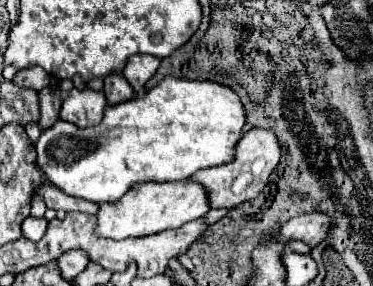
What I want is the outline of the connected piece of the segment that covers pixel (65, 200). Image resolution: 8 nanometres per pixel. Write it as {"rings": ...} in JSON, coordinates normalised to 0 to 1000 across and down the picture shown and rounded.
{"rings":[[[121,636],[115,650],[105,650],[94,678],[110,678],[121,692],[121,706],[126,706],[126,727],[142,727],[142,734],[223,741],[223,748],[260,748],[260,734],[265,734],[265,713],[244,713],[233,699],[212,699],[212,692],[180,685],[174,671],[164,671],[137,636]]]}

